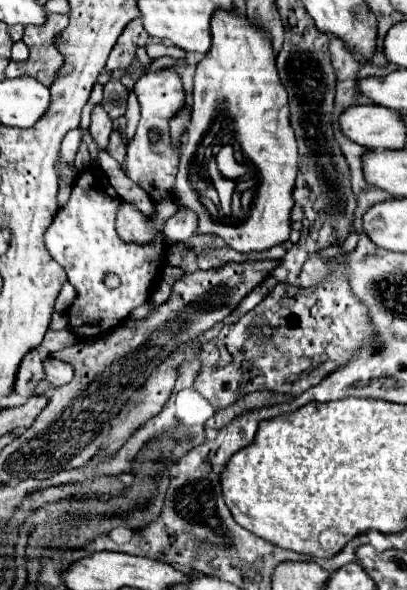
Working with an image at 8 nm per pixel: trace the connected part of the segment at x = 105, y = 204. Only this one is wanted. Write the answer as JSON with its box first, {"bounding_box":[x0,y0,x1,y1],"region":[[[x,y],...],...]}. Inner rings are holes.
{"bounding_box":[45,170,165,338],"region":[[[85,170],[71,190],[71,198],[61,208],[45,234],[49,254],[65,268],[77,296],[69,308],[69,330],[81,338],[101,336],[119,326],[133,308],[147,302],[165,266],[163,232],[149,246],[125,244],[115,232],[115,216],[119,196],[111,190],[107,176],[101,170]],[[87,186],[87,188],[85,188]],[[115,274],[121,286],[107,288],[105,276]]]}

